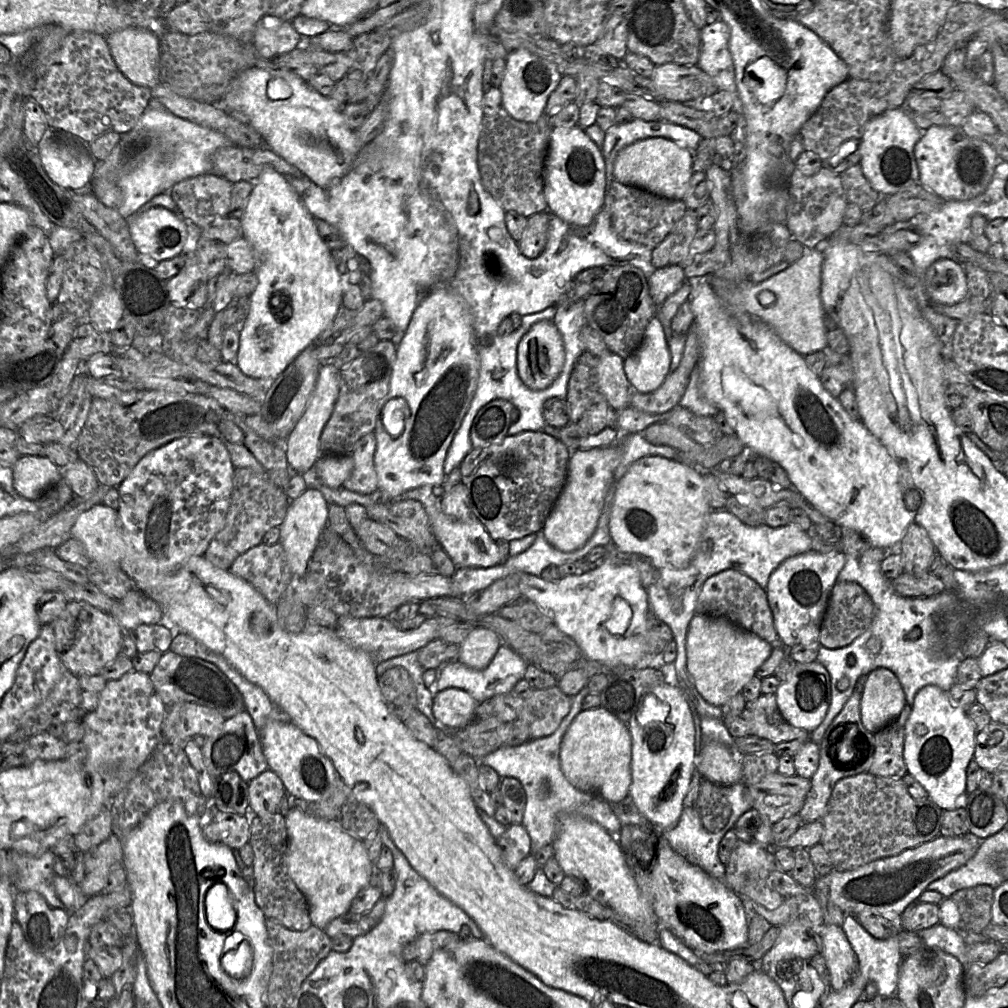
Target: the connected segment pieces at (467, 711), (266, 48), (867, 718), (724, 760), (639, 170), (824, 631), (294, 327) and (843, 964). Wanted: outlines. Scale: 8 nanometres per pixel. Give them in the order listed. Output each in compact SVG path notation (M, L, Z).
M447 688L434 695L432 711L442 727L459 730L476 718L479 704L468 692Z
M264 16L255 28L253 45L260 59L272 60L294 50L300 41L290 21Z
M877 668L867 675L861 697L860 714L864 727L875 734L899 716L905 706L905 694L897 676L887 668Z
M710 741L701 747L700 755L695 755L695 766L699 774L719 786L730 786L742 782L743 779L743 766L742 755L735 747L730 748L726 745Z
M661 137L647 138L619 152L614 162L613 179L666 199L683 200L690 187L693 158L694 151L681 148L672 140Z
M836 582L827 604L820 628L819 643L828 649L838 649L851 644L871 625L875 606L867 592L855 582Z
M264 168L254 181L252 191L245 206L244 214L239 221L243 231L243 238L250 243L257 256L258 264L254 272L258 278L258 285L250 295L249 312L240 326L239 346L237 356L235 358L235 364L246 376L255 379L272 380L280 375L303 350L311 345L314 345L317 339L327 330L334 320L342 301L341 276L334 264L334 261L332 260L331 250L318 233L315 218L310 214L301 198L292 188L288 178L273 168Z
M824 924L814 929L820 933L823 952L834 991L844 989L856 973L856 955L841 926Z

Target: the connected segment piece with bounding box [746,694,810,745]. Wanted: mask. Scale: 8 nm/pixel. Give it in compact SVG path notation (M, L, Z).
M761 694L756 700L746 703L746 707L752 714L752 735L767 739L772 743L779 744L793 740L808 740L810 733L806 730L797 728L789 724L781 715L776 694Z

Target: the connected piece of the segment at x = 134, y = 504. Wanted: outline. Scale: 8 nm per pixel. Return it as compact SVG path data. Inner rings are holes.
M190 435L148 452L121 482L117 512L126 550L120 568L133 580L135 588L148 594L149 590L155 590L155 578L175 572L191 556L204 555L211 540L224 526L234 469L221 440L207 435Z

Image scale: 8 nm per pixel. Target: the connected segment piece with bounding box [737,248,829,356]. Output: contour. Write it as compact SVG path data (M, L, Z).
M822 249L805 250L804 254L784 271L760 283L745 280L737 287L737 307L767 324L786 344L803 356L822 351L827 347L829 318L820 297L823 259Z

